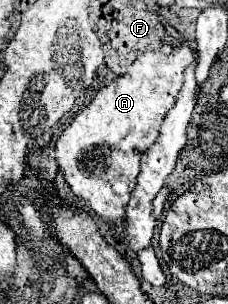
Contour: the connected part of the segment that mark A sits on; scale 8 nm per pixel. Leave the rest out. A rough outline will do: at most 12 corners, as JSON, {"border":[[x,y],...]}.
{"border":[[142,53],[56,141],[80,205],[126,219],[194,55]]}

